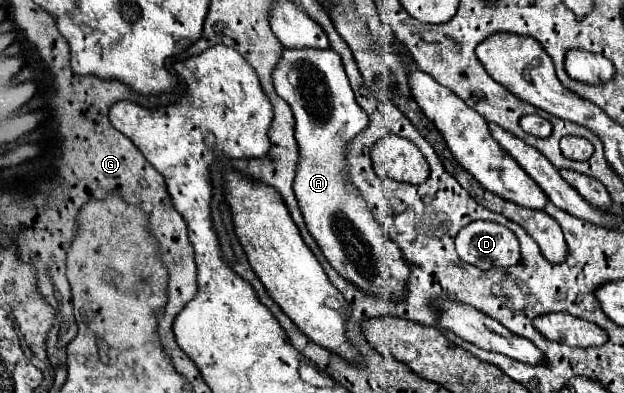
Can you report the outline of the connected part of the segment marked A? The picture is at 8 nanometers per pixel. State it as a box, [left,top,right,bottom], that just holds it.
[272,47,410,301]

